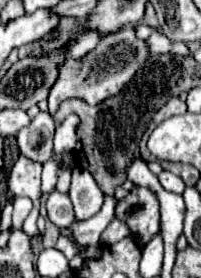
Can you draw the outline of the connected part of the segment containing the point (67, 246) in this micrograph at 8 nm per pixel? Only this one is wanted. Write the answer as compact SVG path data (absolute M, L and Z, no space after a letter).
M59 236L59 240L57 240L55 248L57 248L59 252L63 252L63 254L67 256L67 260L71 260L71 258L79 252L79 246L75 246L75 244L73 244L71 240L67 240L65 236Z

